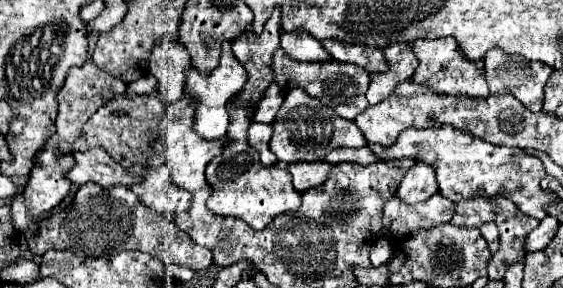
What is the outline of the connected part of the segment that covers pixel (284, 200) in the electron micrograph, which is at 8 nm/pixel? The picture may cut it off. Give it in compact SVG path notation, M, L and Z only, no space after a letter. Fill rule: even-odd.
M227 105L227 111L231 121L227 135L243 135L243 139L235 139L231 145L225 147L221 157L213 159L207 165L207 183L213 189L213 195L207 199L207 209L217 215L231 215L231 217L243 219L253 229L265 229L277 215L297 211L301 195L293 189L291 175L285 169L277 165L263 167L261 161L257 159L257 151L249 147L247 135L245 135L251 123L249 109Z

